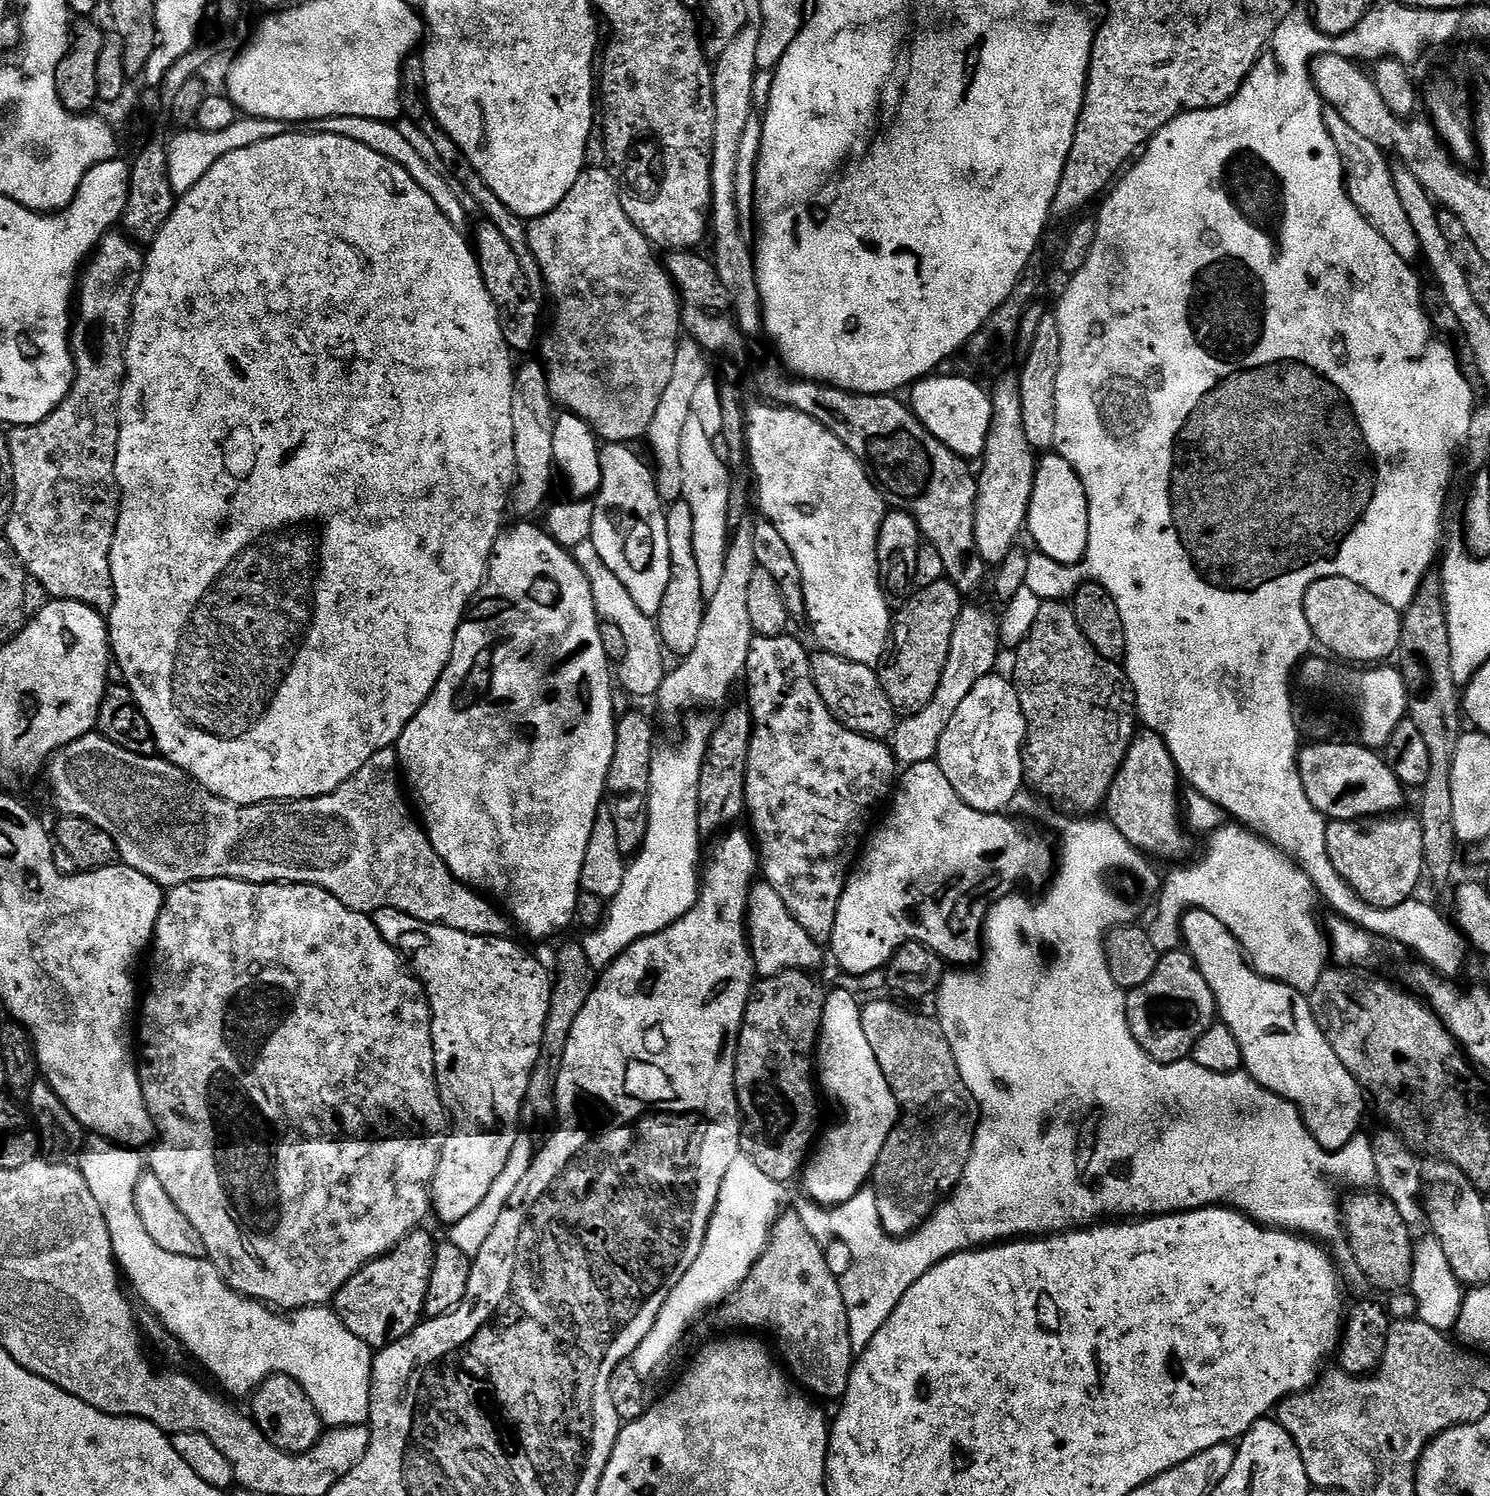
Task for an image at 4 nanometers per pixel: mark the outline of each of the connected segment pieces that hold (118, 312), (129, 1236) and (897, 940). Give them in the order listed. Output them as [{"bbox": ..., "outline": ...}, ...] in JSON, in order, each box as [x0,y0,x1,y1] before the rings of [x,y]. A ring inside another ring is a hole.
[{"bbox":[6,230,145,614],"outline":[[[113,230],[107,232],[101,238],[100,245],[88,257],[78,277],[78,295],[84,299],[84,324],[76,324],[78,326],[78,334],[70,334],[71,345],[78,346],[78,367],[76,367],[76,374],[72,378],[72,389],[68,391],[62,403],[45,420],[37,424],[13,427],[7,433],[8,449],[10,450],[10,458],[14,466],[14,486],[16,487],[12,513],[8,519],[6,529],[6,538],[10,542],[10,546],[16,551],[22,563],[24,563],[24,569],[28,571],[29,577],[42,582],[42,585],[48,591],[49,597],[58,600],[82,602],[101,614],[111,612],[116,601],[112,571],[110,570],[110,554],[112,553],[112,543],[116,537],[116,519],[120,513],[120,489],[116,483],[116,451],[118,450],[118,434],[120,433],[120,395],[124,385],[124,346],[128,342],[128,325],[132,323],[134,298],[138,294],[138,286],[142,282],[144,257],[145,253],[142,251],[141,245],[123,231]],[[88,332],[92,332],[92,340],[98,338],[98,348],[96,350],[86,342],[90,338]]]},{"bbox":[78,1146,373,1428],"outline":[[[119,1146],[100,1147],[104,1148],[92,1148],[82,1153],[78,1167],[86,1186],[90,1186],[90,1194],[94,1194],[94,1202],[98,1202],[98,1210],[102,1210],[102,1218],[106,1218],[117,1265],[122,1266],[127,1283],[128,1280],[132,1283],[138,1295],[144,1296],[148,1292],[147,1311],[154,1313],[163,1322],[164,1329],[171,1336],[180,1339],[185,1353],[189,1357],[193,1356],[225,1388],[223,1391],[229,1397],[251,1397],[265,1378],[281,1372],[304,1387],[310,1402],[314,1402],[314,1410],[318,1410],[325,1425],[345,1428],[368,1424],[373,1349],[362,1342],[362,1338],[350,1334],[350,1330],[346,1330],[331,1307],[302,1308],[291,1315],[281,1314],[269,1305],[234,1291],[212,1263],[162,1250],[162,1246],[158,1246],[158,1242],[146,1234],[146,1226],[142,1226],[142,1218],[138,1218],[138,1206],[134,1202],[134,1190],[146,1172],[141,1153]]]},{"bbox":[830,760,1054,978],"outline":[[[935,760],[909,764],[903,769],[902,775],[898,780],[898,787],[894,792],[894,799],[887,809],[888,817],[884,821],[879,821],[878,827],[867,837],[866,847],[861,851],[850,875],[842,898],[838,902],[838,918],[834,922],[834,930],[830,941],[830,949],[836,955],[836,960],[840,963],[840,968],[844,972],[849,972],[853,978],[859,978],[871,972],[881,971],[892,959],[893,954],[900,949],[903,944],[925,944],[928,948],[933,948],[935,952],[943,958],[945,962],[952,966],[964,966],[971,958],[972,944],[968,941],[968,935],[979,937],[984,927],[984,920],[988,916],[988,911],[1000,900],[1005,900],[1007,896],[1013,895],[1016,888],[1023,880],[1029,880],[1034,887],[1043,889],[1050,880],[1050,869],[1053,867],[1054,860],[1048,857],[1048,848],[1036,836],[1031,836],[1028,832],[1016,828],[1017,821],[1008,814],[997,814],[994,812],[979,812],[974,810],[956,793],[954,786],[942,774],[939,764]]]}]

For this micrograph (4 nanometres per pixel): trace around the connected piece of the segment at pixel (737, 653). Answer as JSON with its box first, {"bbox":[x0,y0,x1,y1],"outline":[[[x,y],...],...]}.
{"bbox":[658,522,756,719],"outline":[[[744,522],[731,533],[728,547],[724,549],[722,579],[714,596],[706,600],[702,631],[698,633],[694,650],[677,663],[680,665],[676,672],[665,675],[660,687],[658,703],[666,719],[682,715],[684,708],[696,710],[699,704],[722,703],[736,679],[745,675],[754,635],[750,626],[750,578],[754,578],[756,570],[754,530],[751,523]]]}

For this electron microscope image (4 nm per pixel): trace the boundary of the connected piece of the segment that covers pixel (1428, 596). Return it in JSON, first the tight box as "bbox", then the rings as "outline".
{"bbox":[1398,577,1464,886],"outline":[[[1425,577],[1412,604],[1405,609],[1400,623],[1398,671],[1410,695],[1408,718],[1412,720],[1429,751],[1429,778],[1420,789],[1422,802],[1418,819],[1422,826],[1425,871],[1438,886],[1446,885],[1454,870],[1458,841],[1454,830],[1454,806],[1450,789],[1454,753],[1464,728],[1460,690],[1450,666],[1450,636],[1443,585],[1439,577]]]}

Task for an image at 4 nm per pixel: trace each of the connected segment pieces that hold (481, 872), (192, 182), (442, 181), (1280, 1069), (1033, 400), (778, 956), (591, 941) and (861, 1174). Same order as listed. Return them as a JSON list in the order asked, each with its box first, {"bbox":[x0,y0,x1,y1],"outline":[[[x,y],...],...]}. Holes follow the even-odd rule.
[{"bbox":[394,522,618,940],"outline":[[[532,522],[517,524],[520,524],[517,528],[509,527],[501,531],[494,542],[492,557],[488,559],[488,574],[484,577],[484,584],[476,595],[470,614],[465,615],[458,626],[450,662],[438,686],[434,686],[422,710],[418,710],[406,730],[402,730],[394,747],[400,759],[400,771],[406,781],[407,791],[414,804],[416,799],[419,819],[438,858],[446,862],[456,879],[473,890],[484,890],[489,880],[493,884],[491,895],[498,901],[499,907],[506,910],[515,927],[517,924],[526,935],[544,940],[547,936],[558,935],[577,919],[576,907],[582,891],[582,862],[586,862],[586,846],[590,846],[596,815],[602,811],[606,800],[610,762],[614,762],[618,711],[612,701],[614,672],[611,667],[608,669],[608,652],[604,649],[604,636],[600,633],[602,621],[596,614],[594,594],[586,574],[578,566],[575,555],[569,549],[558,546],[558,542],[554,542],[554,538],[543,527],[535,528]]]},{"bbox":[167,116,290,195],"outline":[[[257,116],[238,118],[234,122],[234,126],[229,126],[227,130],[218,130],[218,134],[199,130],[179,131],[182,133],[172,142],[170,140],[167,147],[169,182],[175,195],[184,195],[194,186],[198,186],[198,182],[202,182],[202,178],[210,170],[210,166],[214,166],[214,162],[218,162],[226,154],[230,154],[234,150],[246,150],[246,146],[254,146],[258,142],[266,142],[270,138],[285,136],[288,131],[290,131],[290,125],[286,122],[267,120]]]},{"bbox":[310,116,469,233],"outline":[[[345,116],[313,120],[310,125],[311,131],[314,132],[325,132],[326,134],[334,134],[342,138],[350,138],[354,142],[362,142],[362,146],[370,146],[370,150],[382,154],[382,158],[390,158],[390,162],[402,166],[402,170],[406,170],[406,174],[410,174],[410,178],[414,178],[414,182],[418,182],[418,186],[422,186],[422,190],[426,190],[426,194],[430,194],[430,198],[434,198],[434,206],[438,206],[438,210],[442,210],[442,214],[446,214],[446,218],[450,218],[454,230],[467,233],[469,231],[468,212],[464,209],[463,202],[460,201],[461,193],[453,187],[449,177],[443,171],[440,171],[440,173],[432,169],[433,161],[431,159],[428,161],[396,127],[395,123],[387,120],[346,118]],[[447,179],[450,185],[448,185]]]},{"bbox":[1182,910,1366,1152],"outline":[[[1199,910],[1185,911],[1182,940],[1187,951],[1191,952],[1202,978],[1206,978],[1206,986],[1210,986],[1214,994],[1219,1019],[1228,1027],[1230,1034],[1238,1038],[1238,1046],[1242,1050],[1244,1068],[1248,1075],[1262,1087],[1275,1092],[1297,1108],[1304,1125],[1308,1127],[1308,1132],[1318,1142],[1318,1146],[1327,1152],[1337,1152],[1345,1148],[1361,1131],[1366,1093],[1361,1084],[1352,1078],[1350,1070],[1342,1066],[1338,1054],[1334,1054],[1330,1042],[1324,1037],[1324,1031],[1314,1018],[1309,997],[1288,984],[1268,980],[1255,972],[1234,934],[1230,934],[1226,926],[1222,926],[1222,922],[1214,918],[1214,914]]]},{"bbox":[1018,313,1061,450],"outline":[[[1045,313],[1039,322],[1035,338],[1029,343],[1026,362],[1018,372],[1022,394],[1022,422],[1026,425],[1026,438],[1037,450],[1052,450],[1056,443],[1056,387],[1058,368],[1061,366],[1061,326],[1055,313]]]},{"bbox":[748,882,822,976],"outline":[[[758,882],[753,885],[748,899],[748,943],[752,946],[752,957],[756,963],[756,975],[776,976],[780,972],[799,970],[811,973],[816,964],[816,955],[822,952],[821,945],[817,944],[802,926],[786,910],[786,902],[767,882]]]},{"bbox":[580,714,716,971],"outline":[[[700,714],[691,715],[694,717],[687,722],[677,748],[661,749],[652,757],[644,847],[629,861],[622,888],[609,901],[604,922],[580,940],[593,971],[607,971],[634,942],[661,933],[697,904],[702,862],[698,782],[716,724],[706,716],[696,715]]]},{"bbox":[802,988,900,1206],"outline":[[[844,988],[837,992],[829,991],[824,998],[824,1017],[820,1023],[818,1041],[818,1080],[820,1084],[824,1083],[825,1090],[840,1103],[844,1117],[825,1136],[823,1133],[819,1137],[814,1151],[802,1168],[804,1188],[816,1204],[839,1206],[854,1198],[854,1194],[858,1194],[869,1183],[868,1175],[876,1172],[876,1164],[884,1152],[886,1138],[890,1138],[890,1130],[894,1130],[896,1119],[900,1117],[900,1107],[890,1090],[890,1082],[886,1082],[886,1074],[882,1074],[882,1066],[878,1066],[878,1058],[874,1058],[874,1050],[870,1050],[870,1041],[862,1030],[861,1007],[861,1001],[856,1001]]]}]

